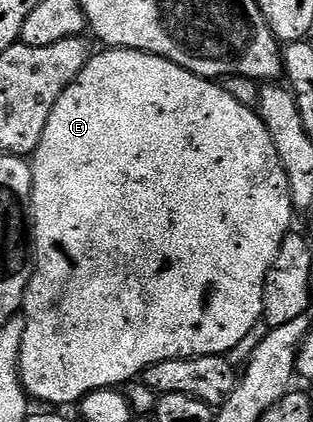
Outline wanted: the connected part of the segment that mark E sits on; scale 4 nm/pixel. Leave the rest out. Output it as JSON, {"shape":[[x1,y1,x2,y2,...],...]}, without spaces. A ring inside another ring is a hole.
{"shape":[[105,49,102,55,94,54,89,64,75,77,63,97,55,101,55,109,51,109,51,117,47,117,47,129,43,129,43,137,31,156,33,168,33,209,31,212,31,231,33,234,33,249,35,262,33,276,29,287,25,291,23,314,25,316,25,332,23,333,23,345,21,346,21,384,25,386,25,394,30,400,45,403,41,405,53,405,49,403,73,403,80,404,85,395,92,391,105,388,120,388,122,385,136,380,151,365,159,361,171,361,172,359,190,359,191,357,203,357,204,355,228,356,249,334,253,326,262,322,265,310,263,309,263,289,265,278,275,261,275,253,279,253,279,245,283,237,289,234,294,226,295,212,291,201,291,189,287,185,287,173,279,161,279,153,275,153,275,141,271,141,271,133,263,125,260,114,254,108,239,105,231,93,227,93,220,82,212,79,204,79,179,65,175,65,170,59,164,59,158,55,152,55,146,51,127,51,124,49]]}

